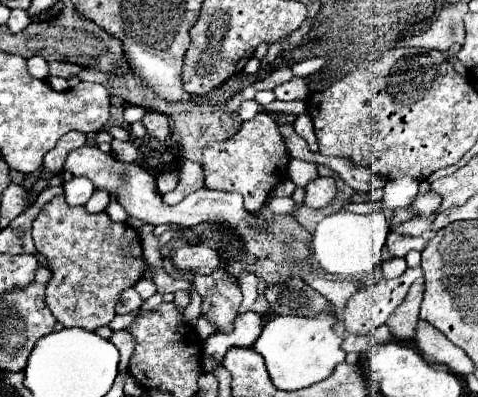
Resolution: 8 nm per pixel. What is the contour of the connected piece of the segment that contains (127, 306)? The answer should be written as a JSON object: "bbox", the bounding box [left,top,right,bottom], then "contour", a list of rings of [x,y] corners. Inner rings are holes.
{"bbox":[117,288,141,314],"contour":[[[127,288],[121,296],[119,296],[119,302],[117,302],[117,314],[129,314],[129,312],[137,312],[139,306],[141,306],[141,296],[133,290],[133,288]]]}

